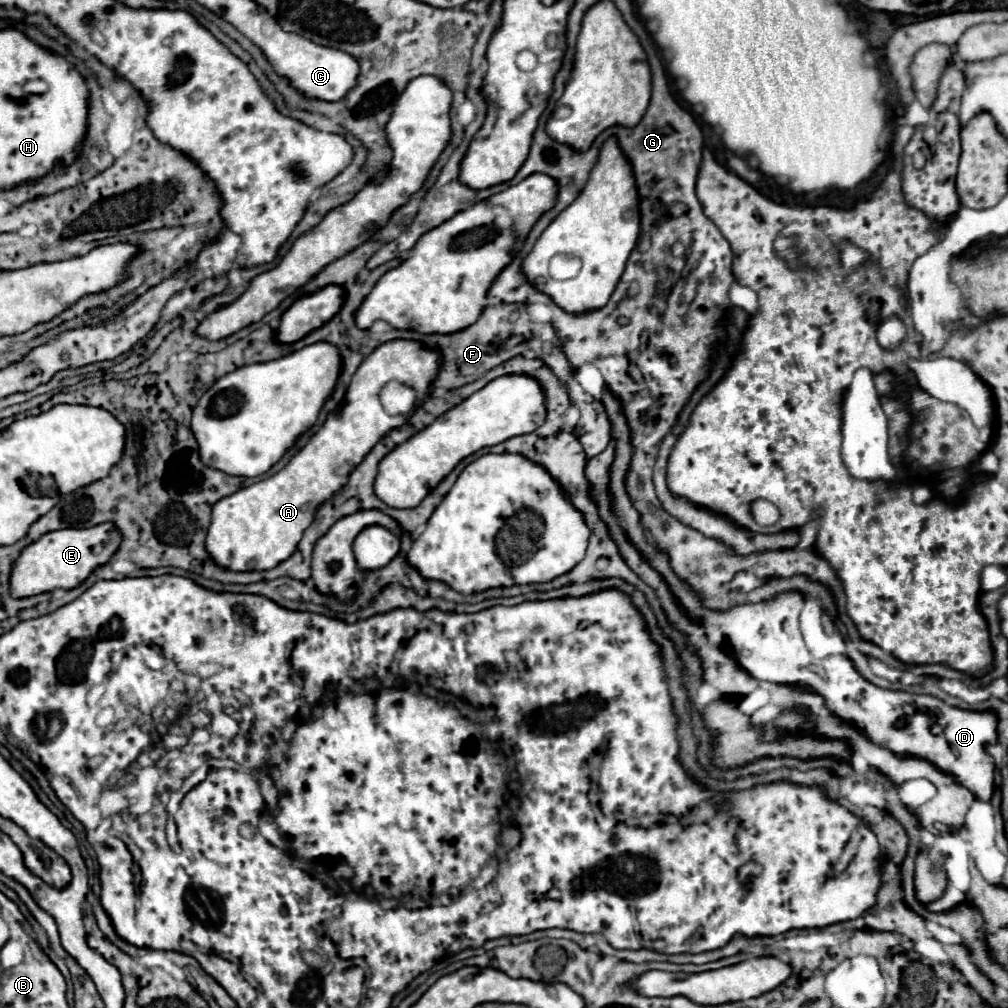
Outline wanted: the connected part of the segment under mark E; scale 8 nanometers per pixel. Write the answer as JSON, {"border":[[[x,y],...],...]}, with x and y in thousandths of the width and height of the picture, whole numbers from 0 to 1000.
{"border":[[[109,518],[91,524],[65,524],[44,530],[44,534],[38,534],[32,542],[22,544],[20,554],[16,554],[16,562],[12,562],[12,593],[28,593],[56,583],[75,583],[91,565],[107,558],[117,546],[119,536],[119,528]]]}

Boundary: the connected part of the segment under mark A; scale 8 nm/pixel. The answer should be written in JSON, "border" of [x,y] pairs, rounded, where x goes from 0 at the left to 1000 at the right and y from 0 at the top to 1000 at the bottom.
{"border":[[[389,337],[375,343],[351,369],[343,393],[335,407],[325,411],[319,425],[298,444],[282,466],[258,476],[246,484],[220,494],[210,502],[210,518],[202,536],[202,544],[216,562],[232,567],[268,565],[282,558],[296,542],[300,528],[310,520],[312,510],[333,486],[345,478],[347,466],[353,464],[369,442],[399,421],[399,413],[387,413],[377,401],[377,387],[387,377],[413,387],[415,397],[425,395],[425,383],[437,365],[437,351],[409,337]]]}

